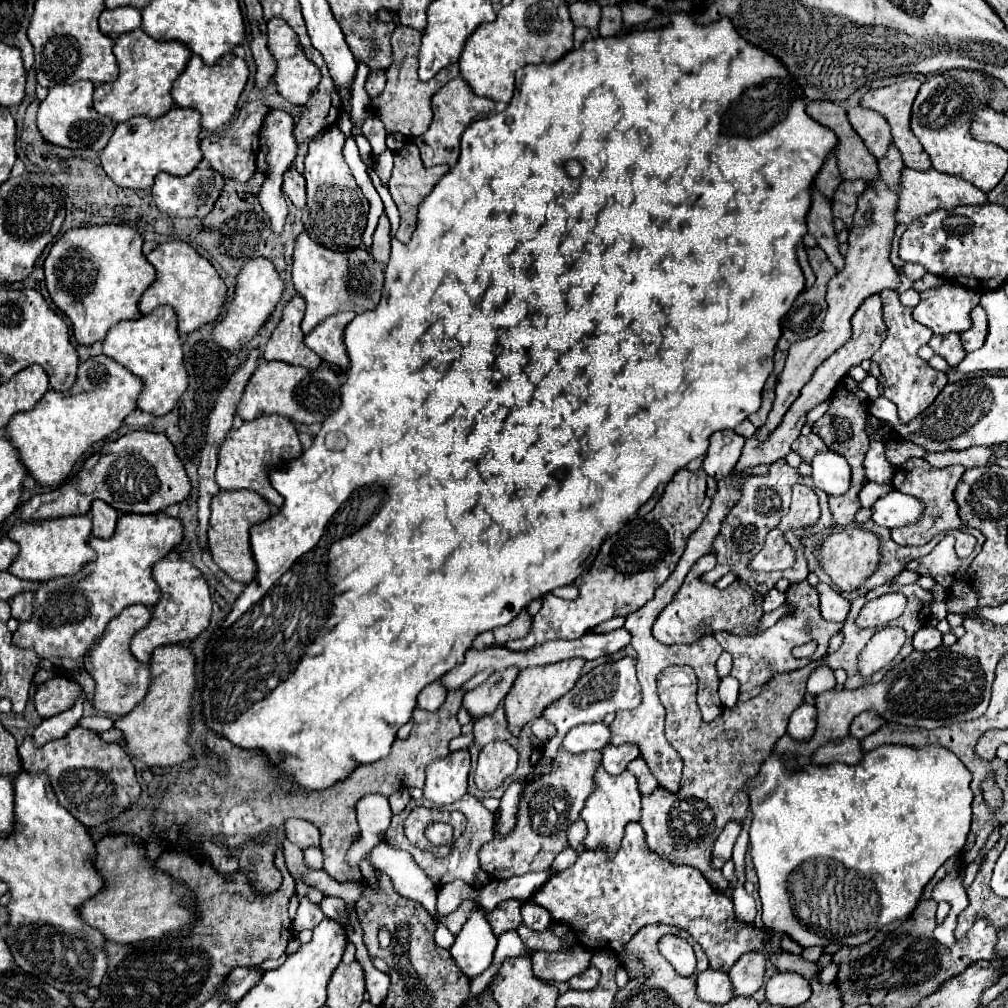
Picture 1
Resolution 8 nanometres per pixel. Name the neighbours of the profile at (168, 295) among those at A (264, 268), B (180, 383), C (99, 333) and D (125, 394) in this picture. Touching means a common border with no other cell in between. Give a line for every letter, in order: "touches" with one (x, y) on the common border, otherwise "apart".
A: touches (224, 308)
B: touches (174, 312)
C: touches (149, 286)
D: apart

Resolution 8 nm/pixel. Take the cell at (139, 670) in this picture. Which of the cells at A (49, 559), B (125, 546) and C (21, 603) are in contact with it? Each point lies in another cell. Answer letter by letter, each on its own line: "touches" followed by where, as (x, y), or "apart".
A: apart
B: touches (117, 615)
C: apart

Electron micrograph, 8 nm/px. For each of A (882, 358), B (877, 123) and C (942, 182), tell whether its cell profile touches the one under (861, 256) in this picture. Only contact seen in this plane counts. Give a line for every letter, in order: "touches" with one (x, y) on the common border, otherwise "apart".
A: touches (888, 288)
B: touches (886, 151)
C: touches (896, 222)

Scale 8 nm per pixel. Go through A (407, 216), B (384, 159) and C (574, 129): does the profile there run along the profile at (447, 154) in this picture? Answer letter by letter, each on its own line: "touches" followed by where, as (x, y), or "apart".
A: touches (435, 164)
B: apart
C: touches (460, 143)

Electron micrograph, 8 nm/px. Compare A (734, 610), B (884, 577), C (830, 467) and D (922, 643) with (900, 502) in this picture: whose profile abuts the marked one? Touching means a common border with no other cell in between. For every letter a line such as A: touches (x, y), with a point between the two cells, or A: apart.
A: apart
B: touches (880, 525)
C: apart
D: apart

